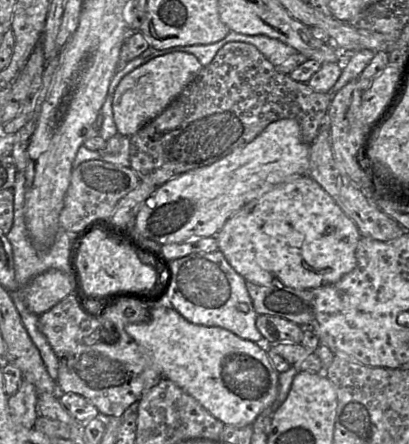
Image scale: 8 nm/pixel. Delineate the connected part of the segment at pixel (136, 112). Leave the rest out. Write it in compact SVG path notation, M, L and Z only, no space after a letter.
M173 52L156 57L126 75L118 84L112 102L117 132L131 137L160 115L198 76L204 67L192 54Z

